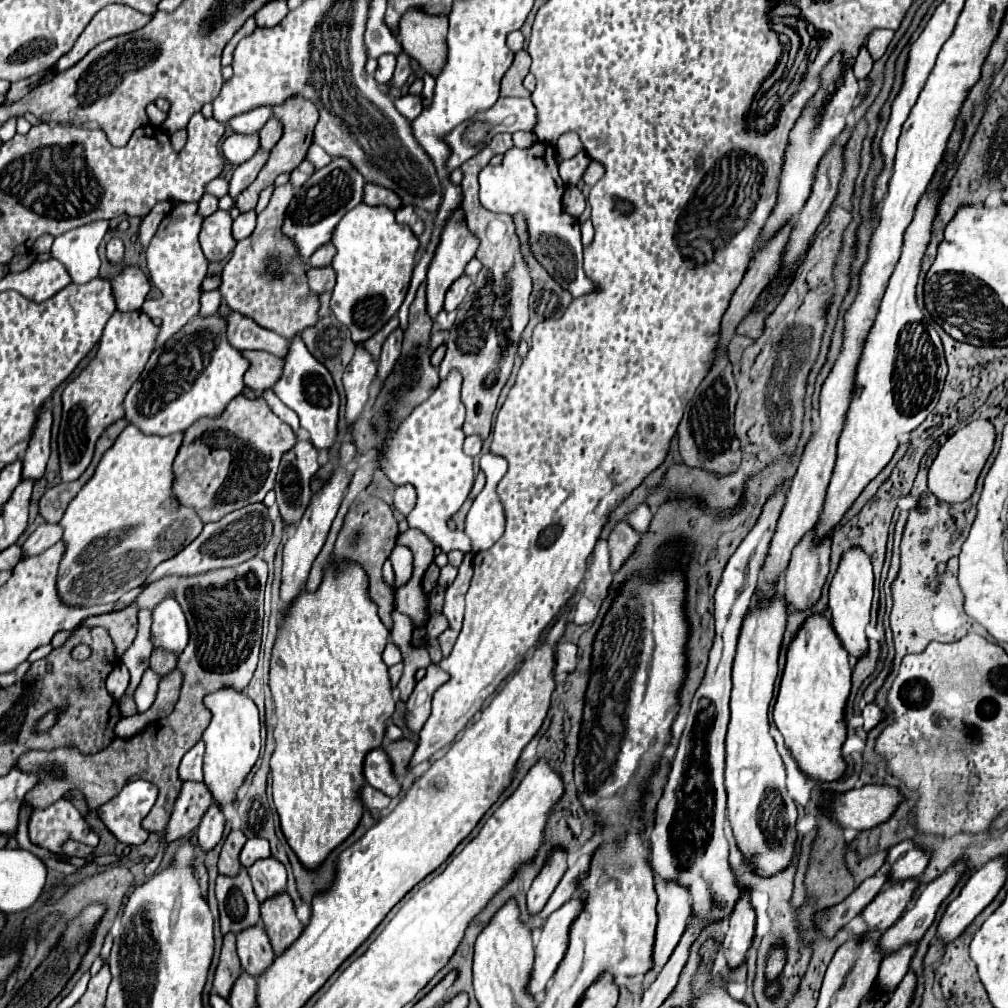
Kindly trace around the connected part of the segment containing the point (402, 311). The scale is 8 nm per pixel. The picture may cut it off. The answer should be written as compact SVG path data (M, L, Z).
M408 290L404 300L405 301L403 301L402 305L400 306L397 312L400 322L400 327L402 328L403 332L406 331L406 328L408 326L409 307L414 300L414 298L408 298Z

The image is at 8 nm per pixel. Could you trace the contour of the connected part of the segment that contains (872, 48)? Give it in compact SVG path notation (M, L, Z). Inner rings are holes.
M876 28L868 34L866 48L868 48L868 52L872 54L874 60L878 60L886 52L886 46L890 44L892 36L894 36L894 30L886 30L886 28Z

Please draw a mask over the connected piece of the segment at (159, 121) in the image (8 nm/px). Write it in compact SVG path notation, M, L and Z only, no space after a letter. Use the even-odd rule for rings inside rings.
M154 102L146 107L146 113L151 124L161 126L167 118L167 113L162 112Z

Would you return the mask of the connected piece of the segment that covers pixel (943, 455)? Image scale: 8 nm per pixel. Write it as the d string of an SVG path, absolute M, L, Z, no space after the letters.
M974 420L954 432L946 444L940 448L938 456L934 458L930 472L928 472L928 488L930 492L942 500L942 502L962 502L968 500L976 488L978 474L982 466L986 464L986 458L990 456L994 448L994 426L988 420Z

